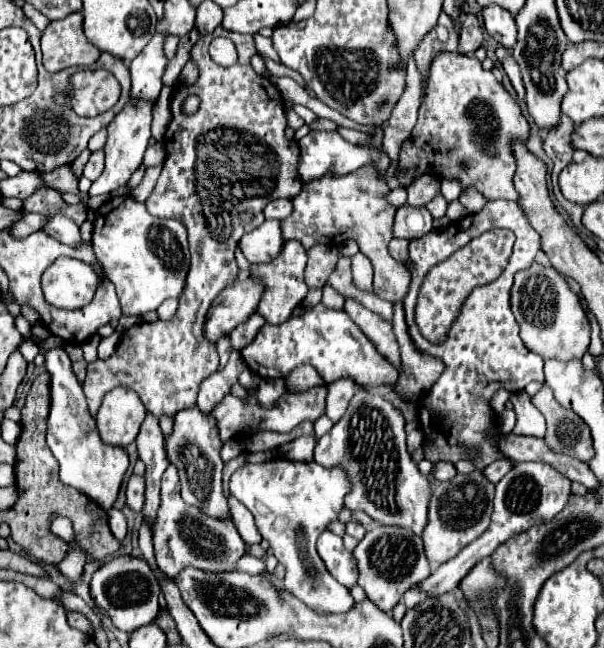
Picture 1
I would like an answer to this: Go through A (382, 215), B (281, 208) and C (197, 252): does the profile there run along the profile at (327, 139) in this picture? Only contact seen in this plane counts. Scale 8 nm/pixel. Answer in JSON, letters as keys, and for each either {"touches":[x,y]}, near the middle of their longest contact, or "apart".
{"A":{"touches":[351,172]},"B":"apart","C":{"touches":[297,164]}}

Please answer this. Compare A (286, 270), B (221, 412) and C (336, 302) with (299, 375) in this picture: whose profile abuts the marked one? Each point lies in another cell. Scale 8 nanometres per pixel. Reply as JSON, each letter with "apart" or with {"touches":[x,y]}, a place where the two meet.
{"A":"apart","B":{"touches":[306,389]},"C":"apart"}

